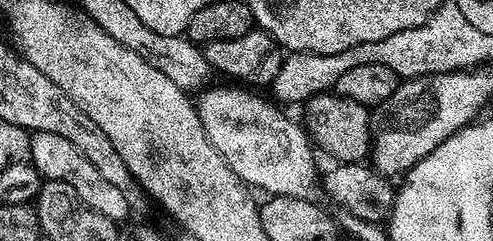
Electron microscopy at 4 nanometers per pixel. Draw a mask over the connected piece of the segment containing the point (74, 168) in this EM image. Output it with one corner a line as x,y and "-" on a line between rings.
50,131
33,132
30,139
30,155
32,156
30,164
37,169
42,178
70,183
70,187
74,187
74,191
78,191
78,195
82,199
82,203
86,203
86,207
98,211
98,215
106,215
106,219
117,223
123,222
123,217
128,213
129,196
118,191
118,187
114,187
114,183
105,179
98,172
98,167
94,167
94,163
90,163
90,159
83,157
78,151
78,147
74,147
74,143
70,143
70,139
66,139
62,135
50,135

